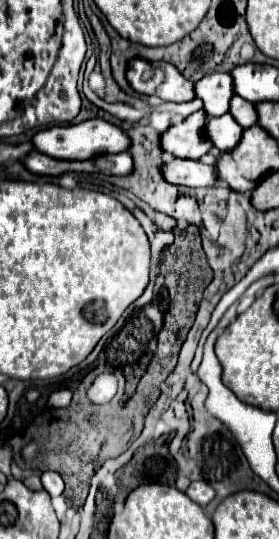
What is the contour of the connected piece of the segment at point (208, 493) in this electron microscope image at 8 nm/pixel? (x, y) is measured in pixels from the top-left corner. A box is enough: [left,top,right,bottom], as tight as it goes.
[187,481,215,507]

